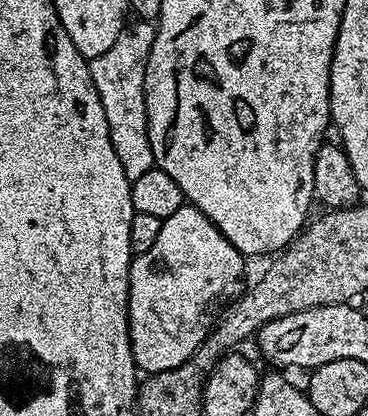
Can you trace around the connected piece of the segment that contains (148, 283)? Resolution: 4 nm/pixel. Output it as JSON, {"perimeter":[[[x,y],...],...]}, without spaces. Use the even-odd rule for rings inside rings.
{"perimeter":[[[185,205],[178,213],[162,220],[158,241],[146,249],[146,253],[135,256],[128,267],[128,332],[130,349],[137,368],[148,375],[157,375],[192,358],[202,341],[212,330],[222,311],[225,300],[232,301],[245,290],[245,256],[240,254],[219,229],[196,207]]]}

